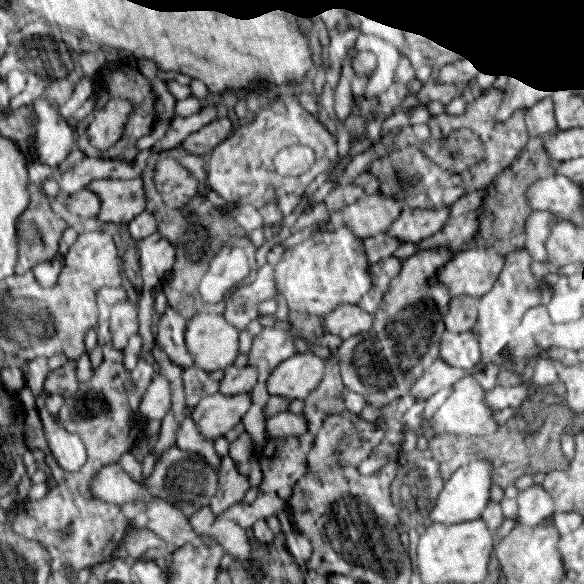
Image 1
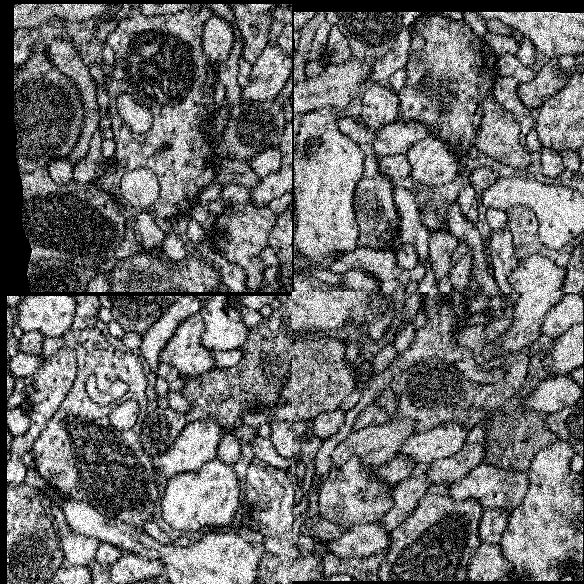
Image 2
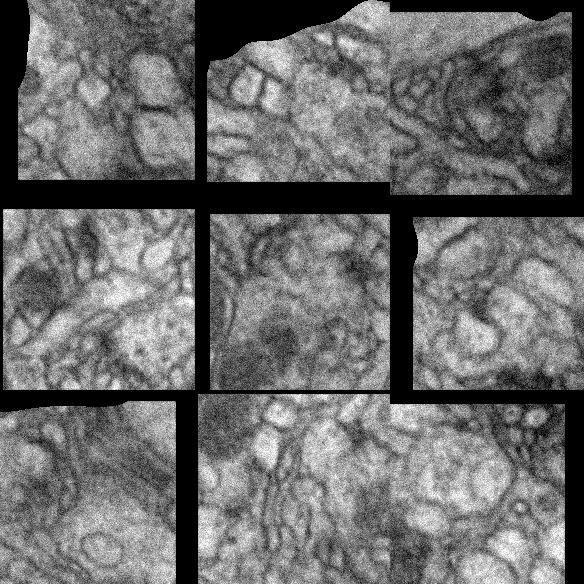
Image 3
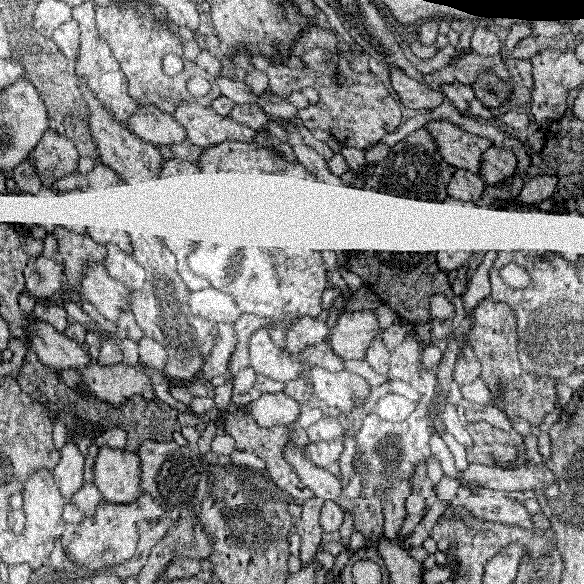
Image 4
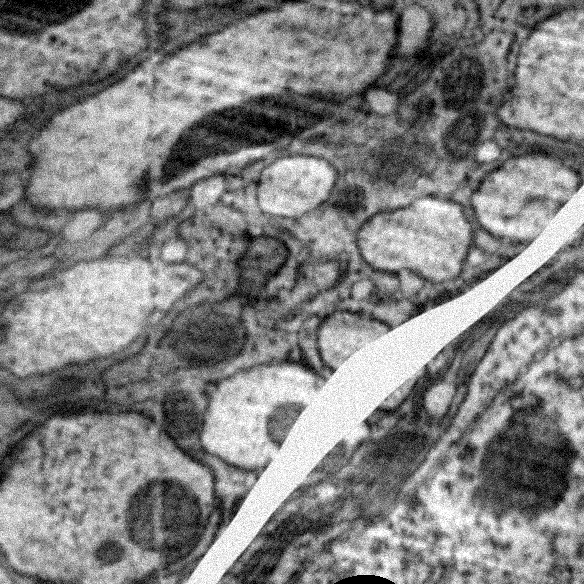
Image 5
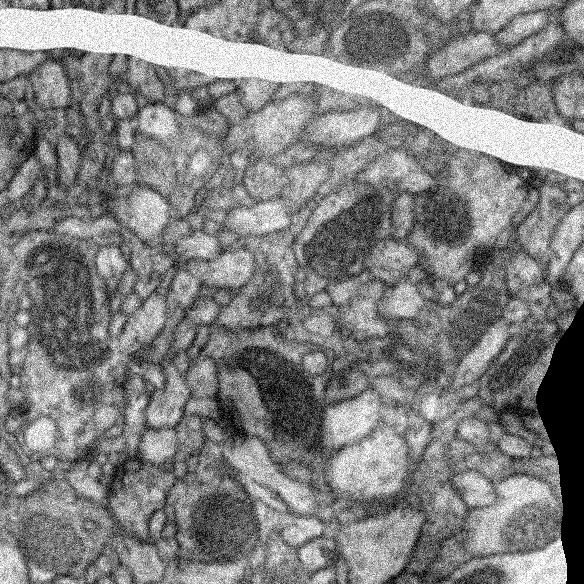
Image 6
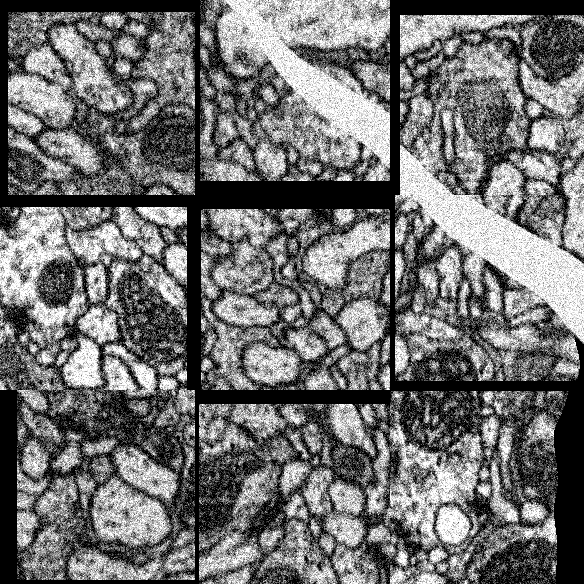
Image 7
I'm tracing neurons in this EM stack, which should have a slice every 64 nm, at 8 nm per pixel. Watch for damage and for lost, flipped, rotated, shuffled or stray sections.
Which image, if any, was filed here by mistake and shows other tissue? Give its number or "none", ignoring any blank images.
5

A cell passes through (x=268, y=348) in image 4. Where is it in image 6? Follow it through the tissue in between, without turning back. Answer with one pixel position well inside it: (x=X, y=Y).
(x=231, y=269)

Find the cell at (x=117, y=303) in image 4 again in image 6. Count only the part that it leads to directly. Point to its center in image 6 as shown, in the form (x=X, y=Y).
(x=391, y=260)

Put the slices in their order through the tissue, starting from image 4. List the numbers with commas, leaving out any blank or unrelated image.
4, 3, 1, 2, 7, 6

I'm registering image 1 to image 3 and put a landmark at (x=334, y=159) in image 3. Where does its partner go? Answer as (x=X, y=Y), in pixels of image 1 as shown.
(x=483, y=180)

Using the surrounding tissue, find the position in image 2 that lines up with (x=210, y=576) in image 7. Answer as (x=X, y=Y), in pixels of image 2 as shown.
(x=102, y=542)

